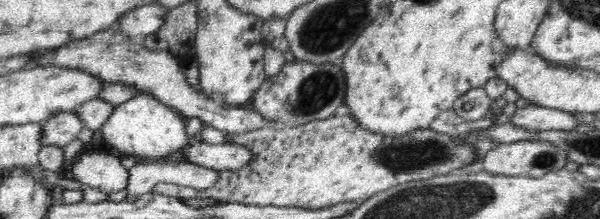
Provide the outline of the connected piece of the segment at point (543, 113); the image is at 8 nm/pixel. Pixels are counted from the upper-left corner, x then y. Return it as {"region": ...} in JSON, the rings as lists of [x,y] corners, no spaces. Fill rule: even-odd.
{"region":[[[522,104],[512,115],[510,122],[530,131],[574,130],[578,122],[572,114],[533,104]]]}

